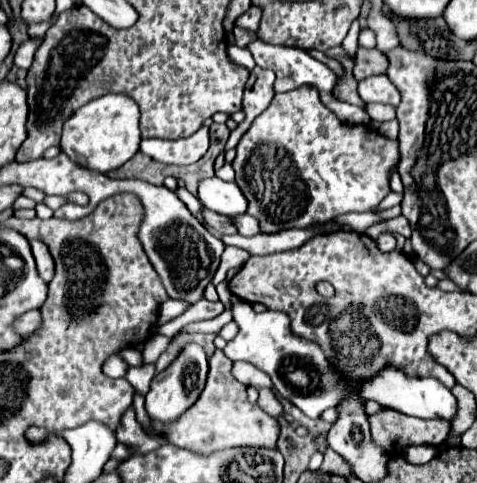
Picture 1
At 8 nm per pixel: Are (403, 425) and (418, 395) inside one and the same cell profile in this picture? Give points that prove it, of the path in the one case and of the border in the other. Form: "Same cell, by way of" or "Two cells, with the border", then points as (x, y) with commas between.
Two cells, with the border (387, 409), (397, 410), (406, 416), (422, 418), (423, 420), (441, 418), (451, 422)

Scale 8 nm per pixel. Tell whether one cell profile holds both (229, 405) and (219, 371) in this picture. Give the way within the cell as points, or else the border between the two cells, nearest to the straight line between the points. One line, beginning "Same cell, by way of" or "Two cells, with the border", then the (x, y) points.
Same cell, by way of (231, 388)

